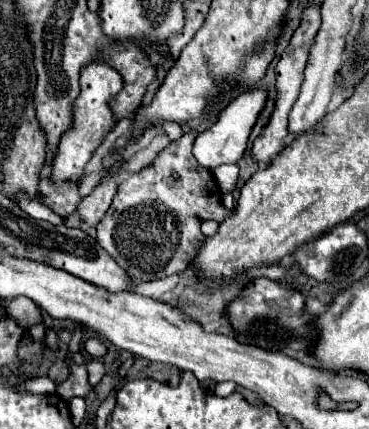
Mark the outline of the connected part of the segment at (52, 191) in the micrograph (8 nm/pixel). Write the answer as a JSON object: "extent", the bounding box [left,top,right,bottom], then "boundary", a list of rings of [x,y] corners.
{"extent":[39,177,81,217],"boundary":[[[43,177],[39,183],[39,199],[41,201],[45,199],[43,203],[55,203],[55,205],[47,205],[47,207],[51,207],[61,217],[69,217],[77,211],[77,205],[81,201],[79,179],[71,179],[71,183],[55,185],[55,183],[51,183],[49,177]]]}

